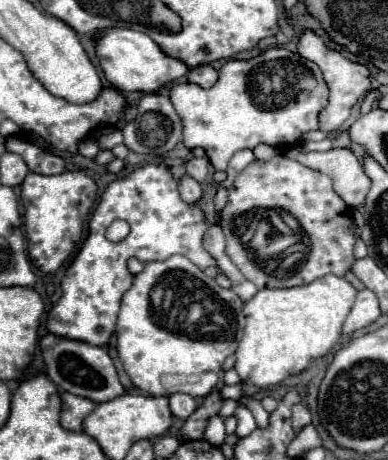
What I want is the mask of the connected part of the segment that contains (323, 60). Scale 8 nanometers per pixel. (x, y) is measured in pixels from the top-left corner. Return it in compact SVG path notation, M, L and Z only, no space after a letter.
M310 30L300 36L300 40L298 40L298 54L302 58L318 64L318 68L322 70L322 76L324 76L324 82L328 84L330 94L328 94L328 106L320 110L318 120L320 120L320 130L322 132L334 132L336 128L340 128L342 122L346 122L346 118L350 116L352 106L360 100L360 96L370 92L370 72L368 72L366 66L350 62L340 52L326 48L324 42Z

